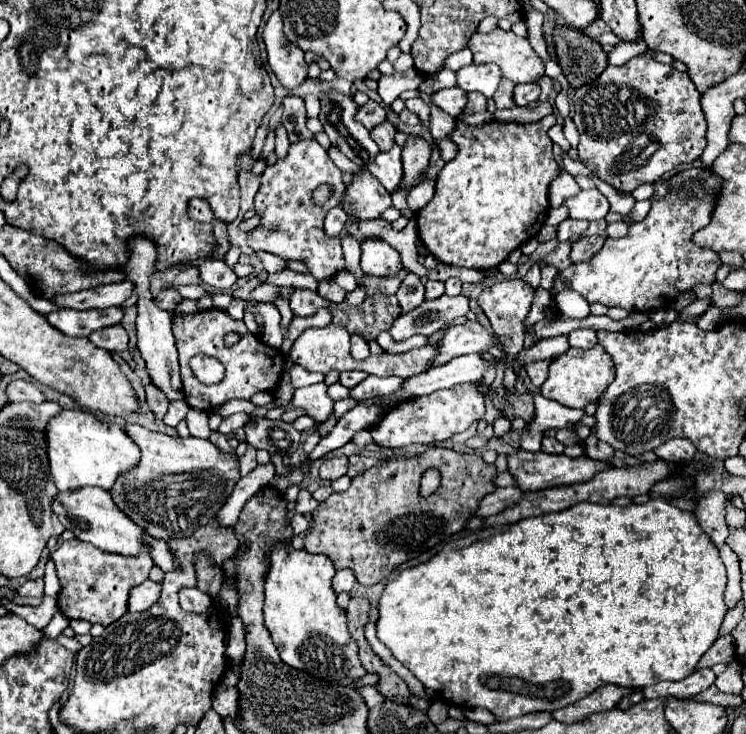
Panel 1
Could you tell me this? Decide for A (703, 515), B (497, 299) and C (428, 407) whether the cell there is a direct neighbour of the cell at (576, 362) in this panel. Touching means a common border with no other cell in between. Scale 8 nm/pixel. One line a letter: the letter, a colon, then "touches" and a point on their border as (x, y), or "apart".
A: apart
B: apart
C: apart

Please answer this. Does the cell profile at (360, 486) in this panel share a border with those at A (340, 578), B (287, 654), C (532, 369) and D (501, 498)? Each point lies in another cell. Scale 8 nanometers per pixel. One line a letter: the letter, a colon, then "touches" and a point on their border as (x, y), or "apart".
A: touches (351, 570)
B: touches (323, 554)
C: apart
D: touches (482, 498)

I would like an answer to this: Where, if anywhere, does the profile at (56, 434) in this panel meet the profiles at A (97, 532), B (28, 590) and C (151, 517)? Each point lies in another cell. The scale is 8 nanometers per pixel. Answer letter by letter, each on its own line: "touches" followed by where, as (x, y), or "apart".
A: touches (85, 487)
B: apart
C: touches (137, 461)

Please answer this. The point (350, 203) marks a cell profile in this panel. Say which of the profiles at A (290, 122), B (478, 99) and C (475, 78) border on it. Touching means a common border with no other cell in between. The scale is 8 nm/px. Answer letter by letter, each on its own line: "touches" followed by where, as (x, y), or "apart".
A: apart
B: apart
C: apart

